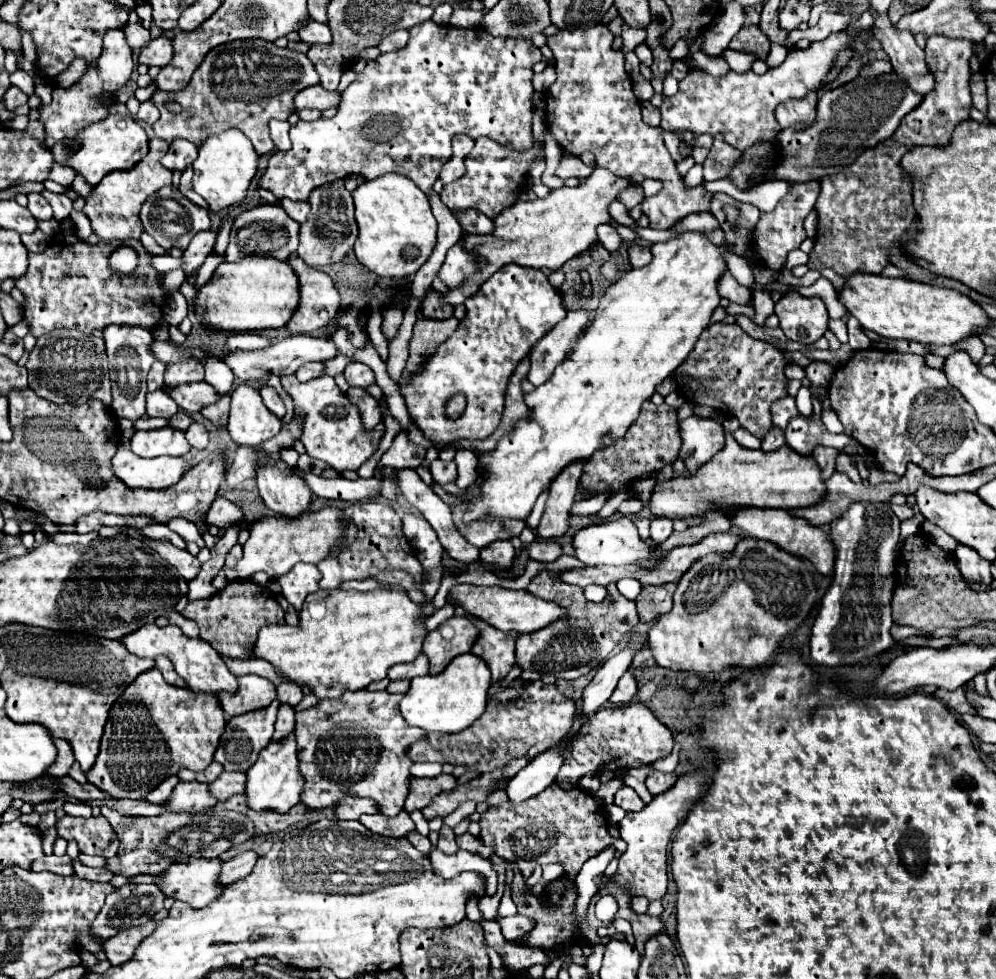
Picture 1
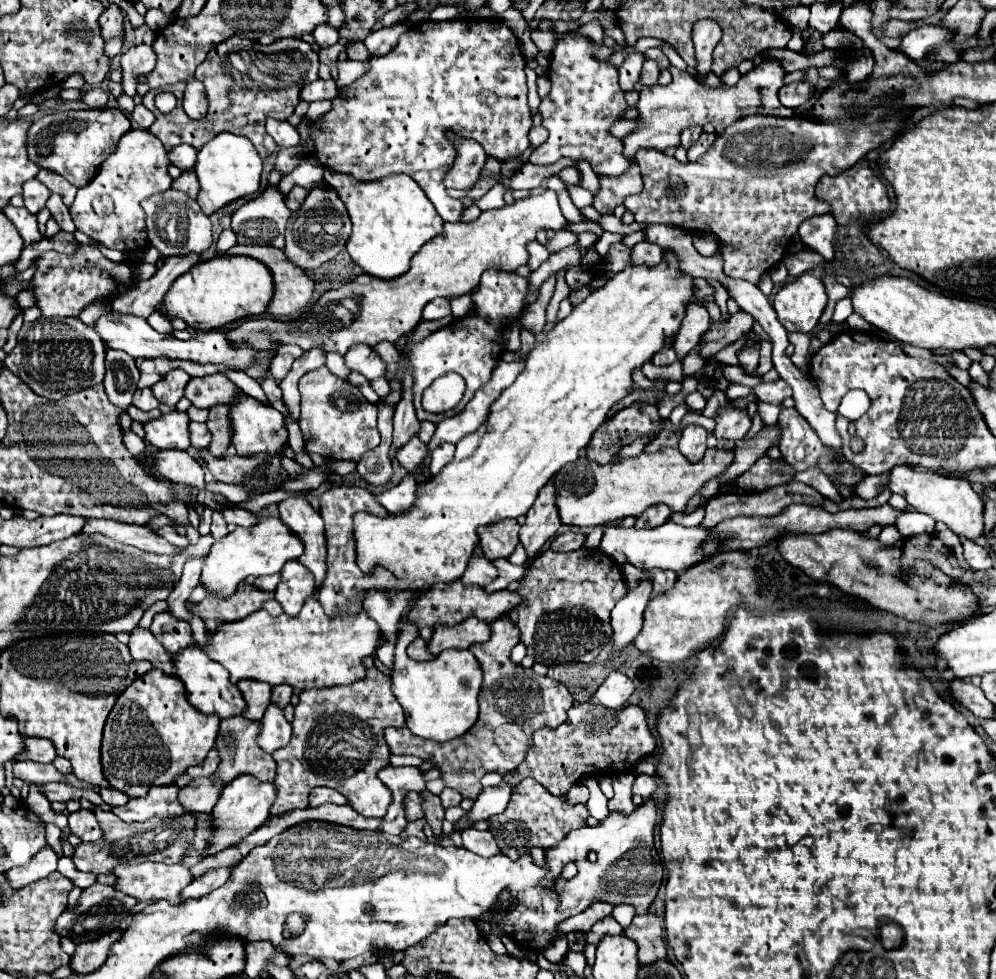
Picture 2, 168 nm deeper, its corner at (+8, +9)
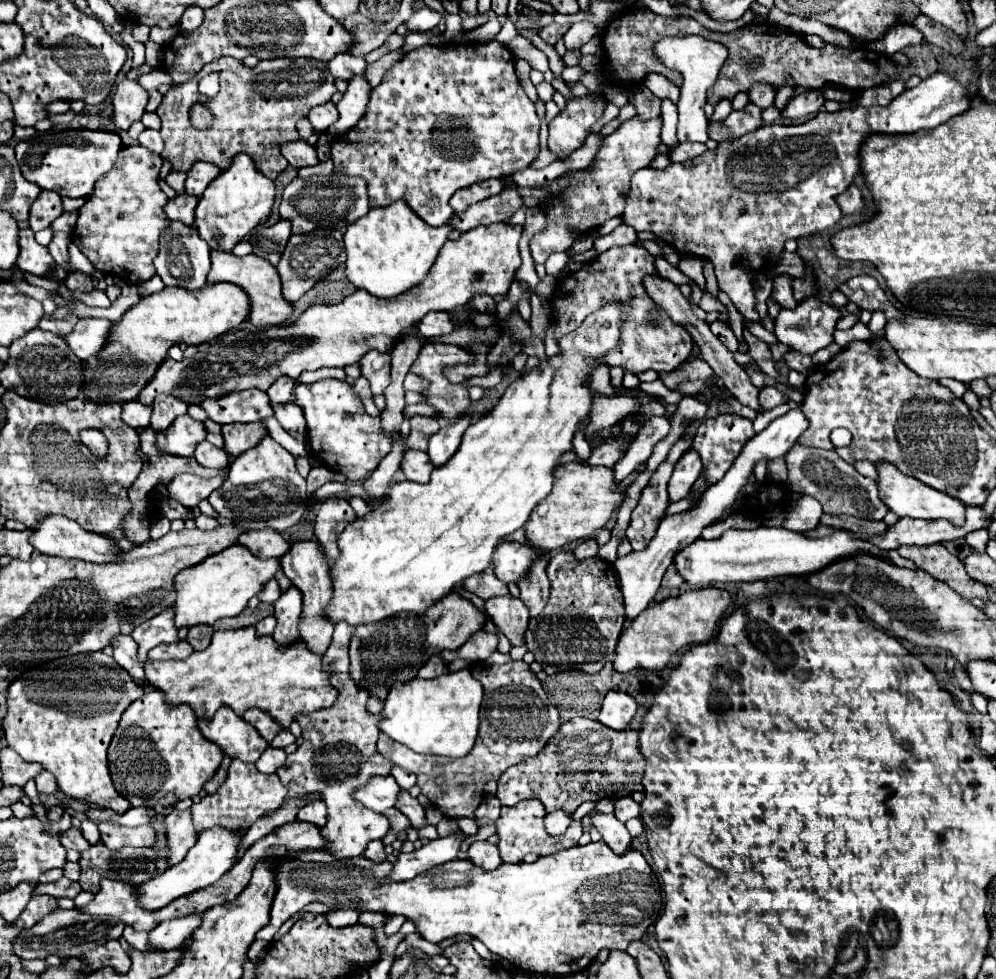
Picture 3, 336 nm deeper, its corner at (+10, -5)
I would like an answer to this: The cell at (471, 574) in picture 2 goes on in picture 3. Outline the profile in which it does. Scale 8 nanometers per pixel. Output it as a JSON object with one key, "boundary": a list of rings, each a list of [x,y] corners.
{"boundary":[[[479,574],[477,580],[479,582],[463,582],[463,590],[479,596],[481,600],[489,600],[489,598],[503,596],[503,594],[509,592],[505,582],[495,580],[495,578],[487,578],[487,574]]]}

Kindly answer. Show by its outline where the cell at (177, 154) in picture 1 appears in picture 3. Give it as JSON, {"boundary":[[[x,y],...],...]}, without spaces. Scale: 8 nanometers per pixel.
{"boundary":[[[195,162],[189,170],[187,170],[187,180],[185,180],[185,192],[193,194],[193,196],[201,196],[205,186],[219,174],[221,170],[213,164],[207,162]]]}

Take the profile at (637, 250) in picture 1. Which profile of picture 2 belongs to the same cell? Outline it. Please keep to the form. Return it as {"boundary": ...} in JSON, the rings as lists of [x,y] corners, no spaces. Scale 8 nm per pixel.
{"boundary":[[[639,242],[633,246],[631,252],[633,264],[647,264],[647,266],[655,266],[663,260],[663,250],[655,244],[647,244],[647,242]]]}

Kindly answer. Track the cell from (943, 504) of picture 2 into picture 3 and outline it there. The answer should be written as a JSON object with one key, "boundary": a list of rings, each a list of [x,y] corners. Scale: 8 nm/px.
{"boundary":[[[885,462],[885,466],[877,466],[879,472],[879,496],[885,502],[885,506],[895,512],[897,516],[909,516],[909,518],[923,518],[923,520],[931,520],[931,518],[945,518],[949,520],[953,526],[963,526],[965,524],[965,504],[945,492],[937,492],[929,486],[925,486],[923,482],[917,482],[915,478],[909,478],[905,474],[901,474],[895,466],[889,466],[889,462]]]}

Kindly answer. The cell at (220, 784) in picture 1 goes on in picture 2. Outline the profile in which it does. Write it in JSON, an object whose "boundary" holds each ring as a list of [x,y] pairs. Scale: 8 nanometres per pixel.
{"boundary":[[[195,778],[187,788],[179,790],[179,802],[185,812],[209,814],[221,794],[219,782],[213,784],[211,778]]]}

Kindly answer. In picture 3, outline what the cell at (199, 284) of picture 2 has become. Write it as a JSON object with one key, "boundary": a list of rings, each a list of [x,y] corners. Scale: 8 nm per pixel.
{"boundary":[[[231,282],[205,284],[199,290],[185,288],[163,288],[157,294],[141,298],[129,308],[121,322],[113,324],[113,342],[101,350],[101,358],[85,360],[85,386],[79,398],[99,402],[127,402],[135,400],[139,390],[153,378],[157,366],[165,360],[167,350],[173,344],[205,344],[225,332],[237,328],[249,318],[249,296],[247,292]]]}

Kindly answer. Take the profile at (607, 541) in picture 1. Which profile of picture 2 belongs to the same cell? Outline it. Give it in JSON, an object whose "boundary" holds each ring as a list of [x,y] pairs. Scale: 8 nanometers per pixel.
{"boundary":[[[667,522],[667,524],[663,524],[659,528],[651,528],[651,530],[607,526],[599,548],[607,554],[613,554],[615,550],[621,550],[627,556],[627,562],[633,564],[639,570],[661,568],[661,570],[681,572],[681,570],[687,570],[687,568],[715,556],[719,552],[719,546],[725,540],[727,540],[727,536],[719,536],[713,530],[707,530],[707,528],[701,528],[701,526],[685,528],[685,526],[679,526],[675,522]]]}

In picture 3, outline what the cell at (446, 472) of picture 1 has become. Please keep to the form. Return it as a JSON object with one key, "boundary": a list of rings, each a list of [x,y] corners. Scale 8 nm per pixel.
{"boundary":[[[463,418],[461,422],[453,424],[453,426],[443,426],[439,432],[435,432],[429,438],[427,454],[429,454],[435,468],[443,466],[457,452],[459,444],[461,444],[461,436],[463,436],[467,426],[469,426],[469,420]]]}

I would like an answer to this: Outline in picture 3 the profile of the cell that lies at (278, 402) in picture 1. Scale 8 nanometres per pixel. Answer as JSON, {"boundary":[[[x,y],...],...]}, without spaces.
{"boundary":[[[295,402],[289,404],[273,404],[275,418],[279,424],[297,440],[305,440],[305,418],[301,414],[301,408]]]}

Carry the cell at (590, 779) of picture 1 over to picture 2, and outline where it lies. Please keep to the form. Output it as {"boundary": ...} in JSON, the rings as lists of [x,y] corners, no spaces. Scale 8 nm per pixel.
{"boundary":[[[587,776],[583,783],[589,788],[589,800],[585,802],[589,814],[597,820],[605,820],[609,816],[609,808],[607,808],[607,798],[603,796],[603,792],[599,790],[596,776]]]}

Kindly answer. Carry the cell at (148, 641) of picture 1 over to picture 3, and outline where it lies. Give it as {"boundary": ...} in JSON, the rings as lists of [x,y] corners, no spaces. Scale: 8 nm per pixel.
{"boundary":[[[221,706],[213,718],[197,716],[197,726],[207,740],[219,744],[225,754],[241,758],[243,762],[257,762],[267,746],[261,734],[229,706]]]}

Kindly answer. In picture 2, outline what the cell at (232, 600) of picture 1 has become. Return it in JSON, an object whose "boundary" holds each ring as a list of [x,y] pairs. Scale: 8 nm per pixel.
{"boundary":[[[241,584],[237,592],[227,600],[215,600],[213,596],[207,596],[199,606],[193,608],[193,614],[197,614],[205,622],[207,630],[213,632],[221,622],[235,622],[259,610],[269,598],[273,598],[273,594],[257,588],[243,588]]]}

